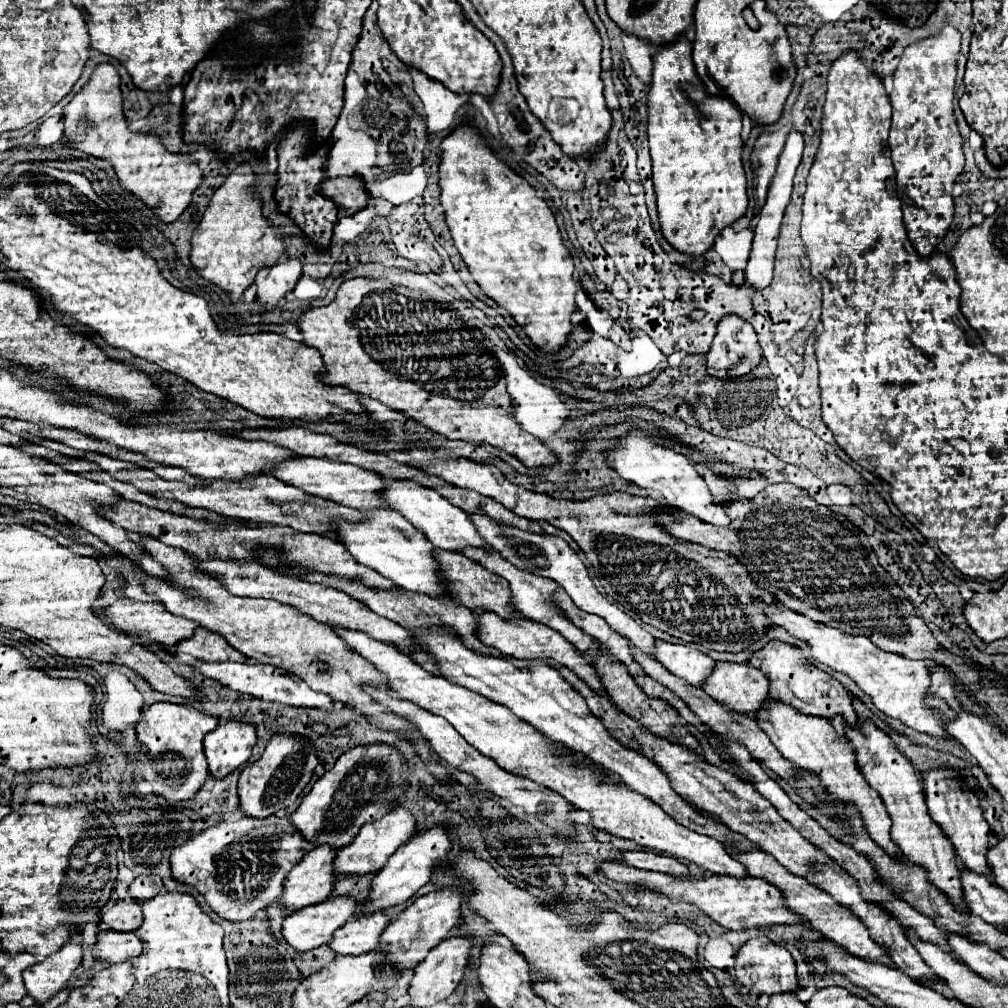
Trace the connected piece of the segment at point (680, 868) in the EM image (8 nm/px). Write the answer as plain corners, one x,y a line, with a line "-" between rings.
627,851
625,863
631,867
637,867
637,869
657,871
657,873
665,873
665,875
679,875
679,877
689,875
687,865
683,865
679,859
651,853
651,851

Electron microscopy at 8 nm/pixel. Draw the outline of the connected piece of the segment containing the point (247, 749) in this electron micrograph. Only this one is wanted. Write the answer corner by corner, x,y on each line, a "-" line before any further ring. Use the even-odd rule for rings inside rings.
229,721
219,725
205,737
205,755
209,773
215,779
223,779
237,767
249,761
251,751
257,743
255,727
249,723

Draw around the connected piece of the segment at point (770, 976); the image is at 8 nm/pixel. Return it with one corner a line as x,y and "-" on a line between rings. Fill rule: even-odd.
753,937
739,949
735,963
735,985
739,987
739,993
755,995
797,993
801,989
797,983
797,971
791,953
785,947
775,945
767,937

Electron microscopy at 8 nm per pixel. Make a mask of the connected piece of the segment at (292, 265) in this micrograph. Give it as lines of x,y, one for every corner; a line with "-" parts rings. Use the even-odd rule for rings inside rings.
289,259
285,263
277,263
257,273
257,301
263,309
273,309
289,291
295,289
301,277
301,263
297,259

